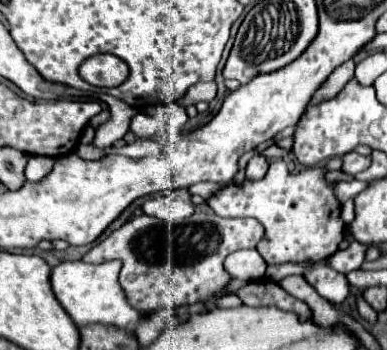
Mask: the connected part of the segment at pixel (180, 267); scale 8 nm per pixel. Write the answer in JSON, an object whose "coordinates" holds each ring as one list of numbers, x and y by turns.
{"coordinates":[[196,211,188,219,186,225,172,225,172,223,166,223,156,217,140,215,132,221,128,221,126,225,122,225,120,229,116,229,102,243,98,243,94,249,90,249,84,255,84,261,86,263,106,263,112,259,120,259,122,261,120,285,122,285,130,305,138,307,138,311,142,311,142,313,150,313,156,309,172,311,180,305,192,305,192,303,206,301,214,293,222,291,226,287,226,283,230,281,230,275,226,273,226,269,222,265,226,255,230,255,238,249,254,249,258,245,258,241,262,239,262,235,264,235,264,227,256,219,242,219,242,217,222,219,214,213]]}

